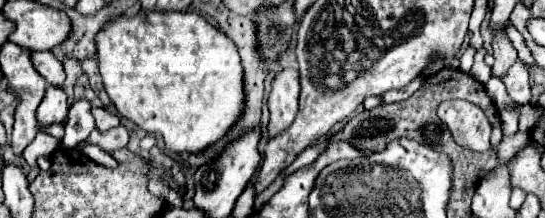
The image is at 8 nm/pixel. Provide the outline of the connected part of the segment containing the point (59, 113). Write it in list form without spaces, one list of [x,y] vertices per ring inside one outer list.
[[[48,86],[42,104],[38,106],[38,122],[62,122],[68,114],[68,96],[62,86]]]

